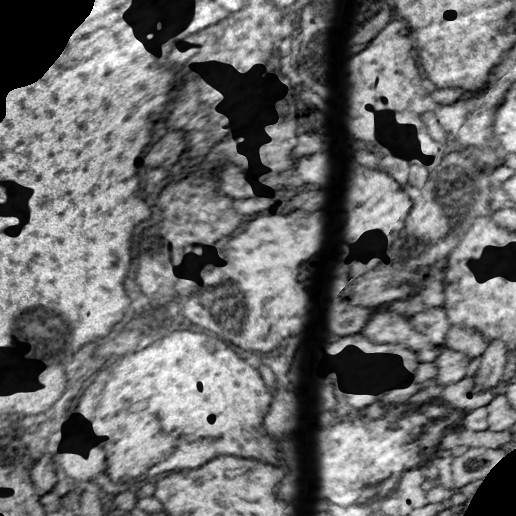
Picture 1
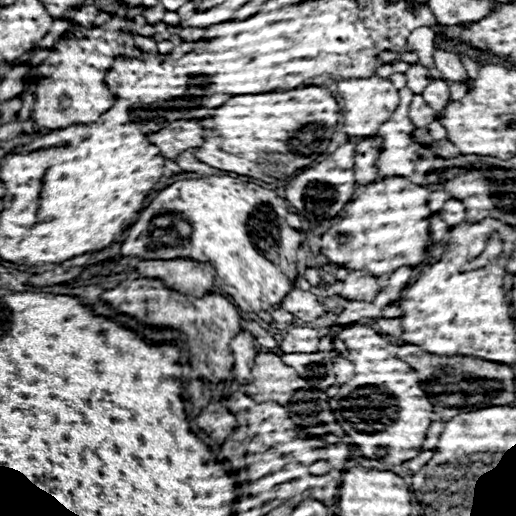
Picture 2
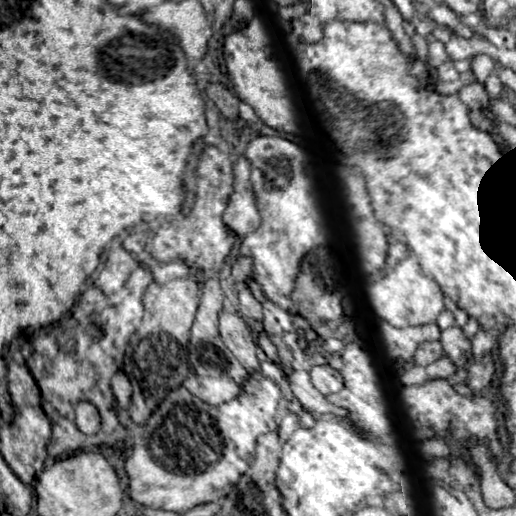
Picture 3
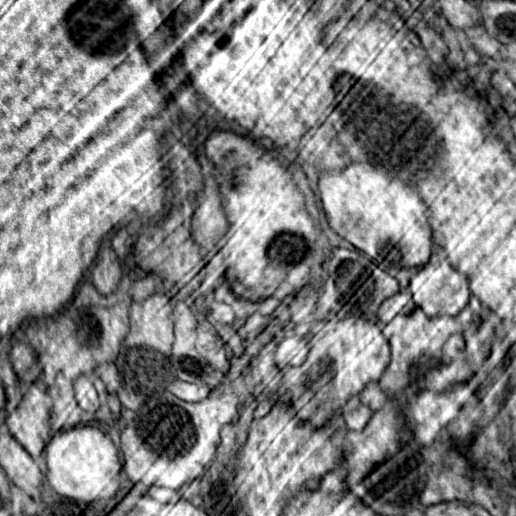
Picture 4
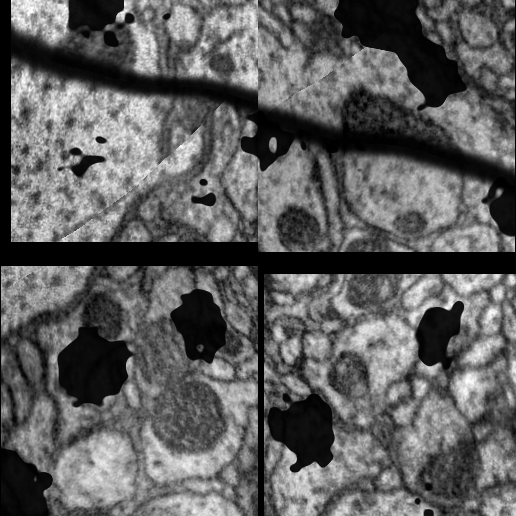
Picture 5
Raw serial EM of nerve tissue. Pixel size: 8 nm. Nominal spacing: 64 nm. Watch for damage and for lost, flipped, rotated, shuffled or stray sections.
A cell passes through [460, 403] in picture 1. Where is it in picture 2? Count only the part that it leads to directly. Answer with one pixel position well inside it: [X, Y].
[422, 42]

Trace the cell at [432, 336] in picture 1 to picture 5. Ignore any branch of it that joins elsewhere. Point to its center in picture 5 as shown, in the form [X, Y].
[490, 321]

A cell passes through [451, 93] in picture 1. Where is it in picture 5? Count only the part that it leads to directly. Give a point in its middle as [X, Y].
[390, 480]

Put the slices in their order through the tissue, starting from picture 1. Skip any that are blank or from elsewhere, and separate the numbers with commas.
1, 2, 3, 4, 5

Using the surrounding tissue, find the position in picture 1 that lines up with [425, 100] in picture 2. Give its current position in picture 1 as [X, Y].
[451, 333]

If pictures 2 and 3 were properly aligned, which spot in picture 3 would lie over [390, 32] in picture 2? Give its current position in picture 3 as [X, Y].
[488, 282]

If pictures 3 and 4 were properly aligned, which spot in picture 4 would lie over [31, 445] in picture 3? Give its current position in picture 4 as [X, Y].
[37, 416]

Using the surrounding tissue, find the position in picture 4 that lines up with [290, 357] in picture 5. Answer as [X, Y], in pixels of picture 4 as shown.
[261, 367]

